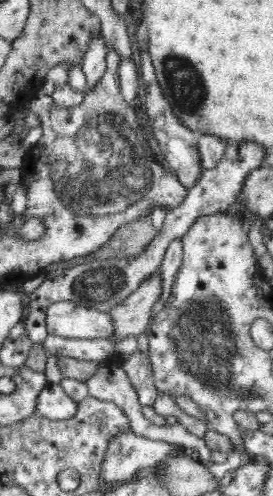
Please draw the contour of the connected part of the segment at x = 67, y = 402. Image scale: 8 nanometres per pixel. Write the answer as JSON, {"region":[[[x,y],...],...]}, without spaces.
{"region":[[[53,383],[42,391],[37,409],[37,414],[49,420],[70,421],[78,415],[79,404],[66,395],[57,383]]]}

